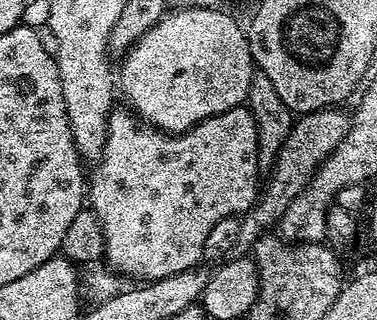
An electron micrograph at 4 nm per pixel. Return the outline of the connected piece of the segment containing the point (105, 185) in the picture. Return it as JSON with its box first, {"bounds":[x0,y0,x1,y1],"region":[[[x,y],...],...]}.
{"bounds":[87,107,259,283],"region":[[[248,107],[228,109],[214,117],[208,117],[187,130],[186,133],[162,133],[161,130],[153,128],[152,125],[139,123],[128,108],[118,108],[109,114],[109,122],[105,131],[105,145],[100,151],[98,164],[87,177],[87,205],[102,227],[102,237],[105,240],[104,260],[109,260],[109,265],[114,269],[114,274],[122,273],[125,277],[138,277],[141,283],[150,283],[163,279],[165,276],[177,275],[179,272],[192,269],[202,260],[204,251],[204,239],[211,232],[211,227],[224,217],[237,217],[248,213],[249,208],[256,203],[259,196],[259,185],[257,189],[257,128],[255,119]]]}

